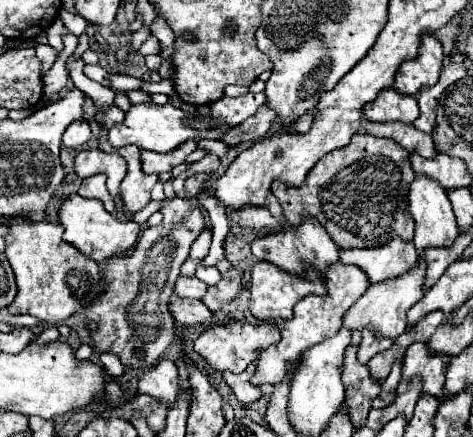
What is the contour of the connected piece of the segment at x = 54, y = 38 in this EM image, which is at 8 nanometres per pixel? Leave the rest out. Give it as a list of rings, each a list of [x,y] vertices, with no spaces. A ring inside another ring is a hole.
[[[57,18],[55,22],[53,22],[53,26],[49,26],[47,28],[47,40],[49,40],[49,46],[51,48],[55,48],[57,50],[57,54],[63,50],[63,42],[61,42],[61,34],[65,32],[65,24],[61,22],[61,18]]]

